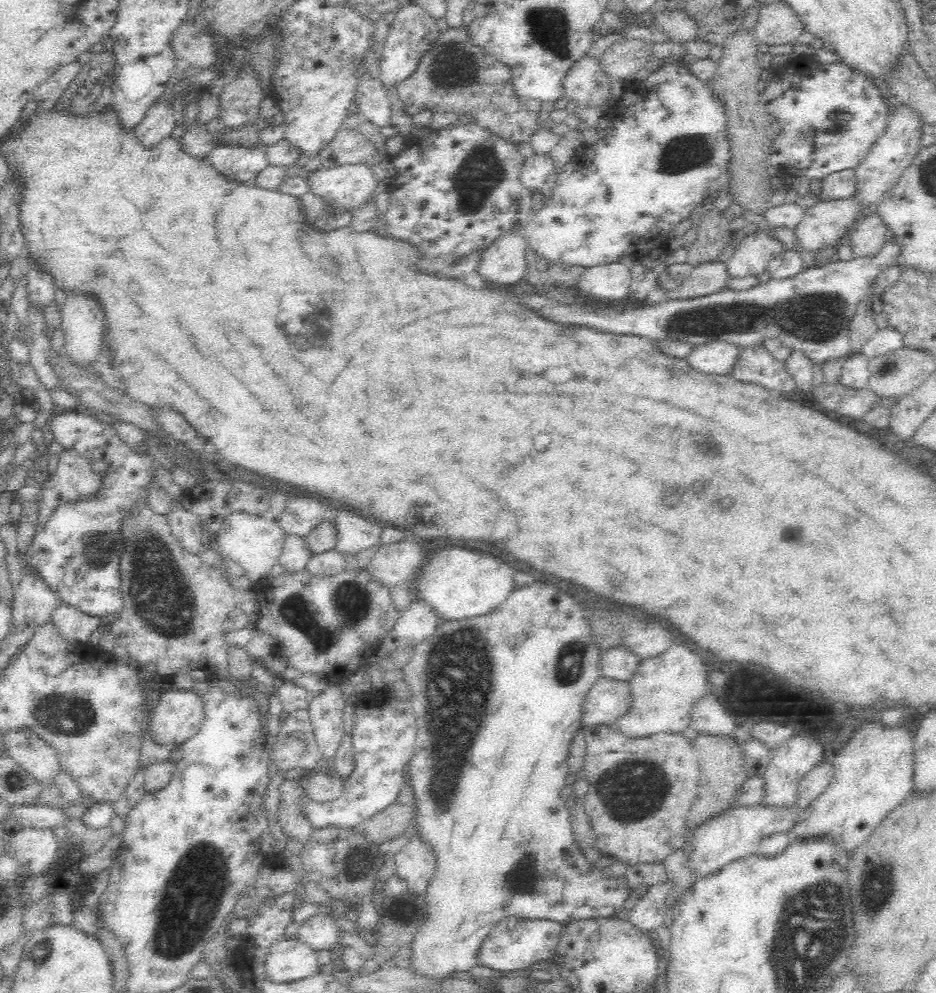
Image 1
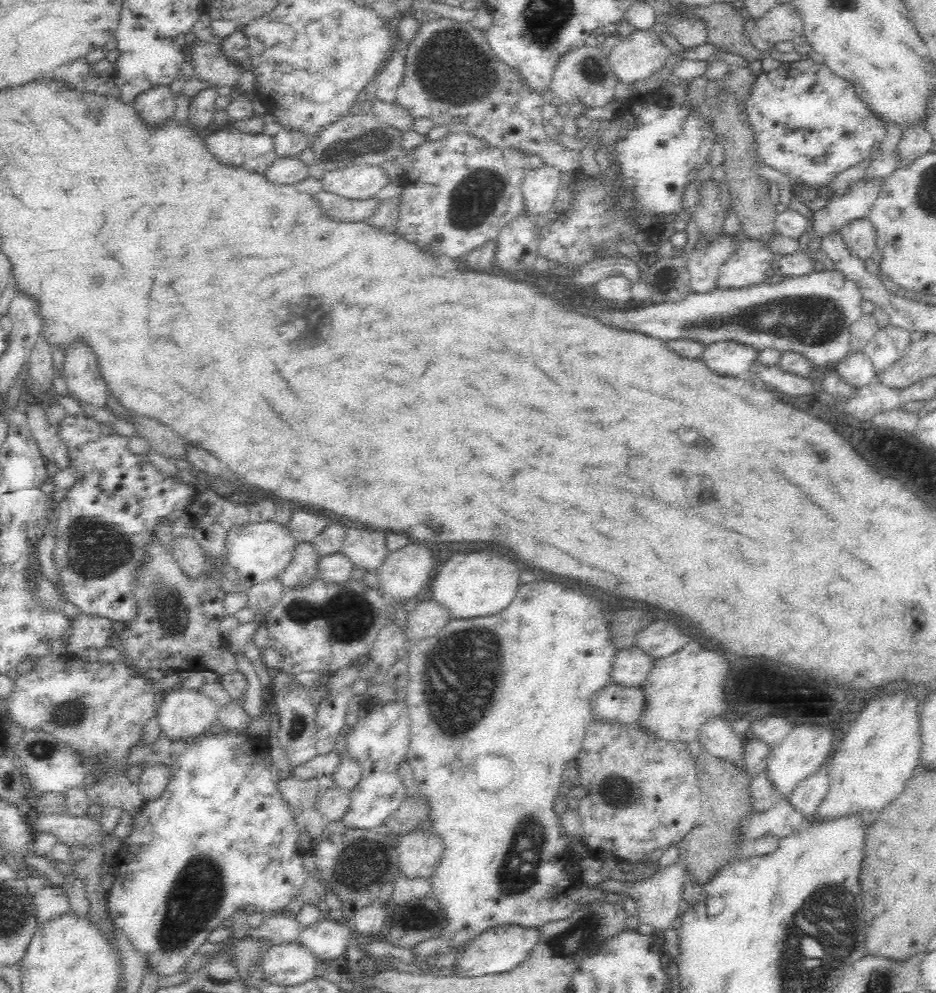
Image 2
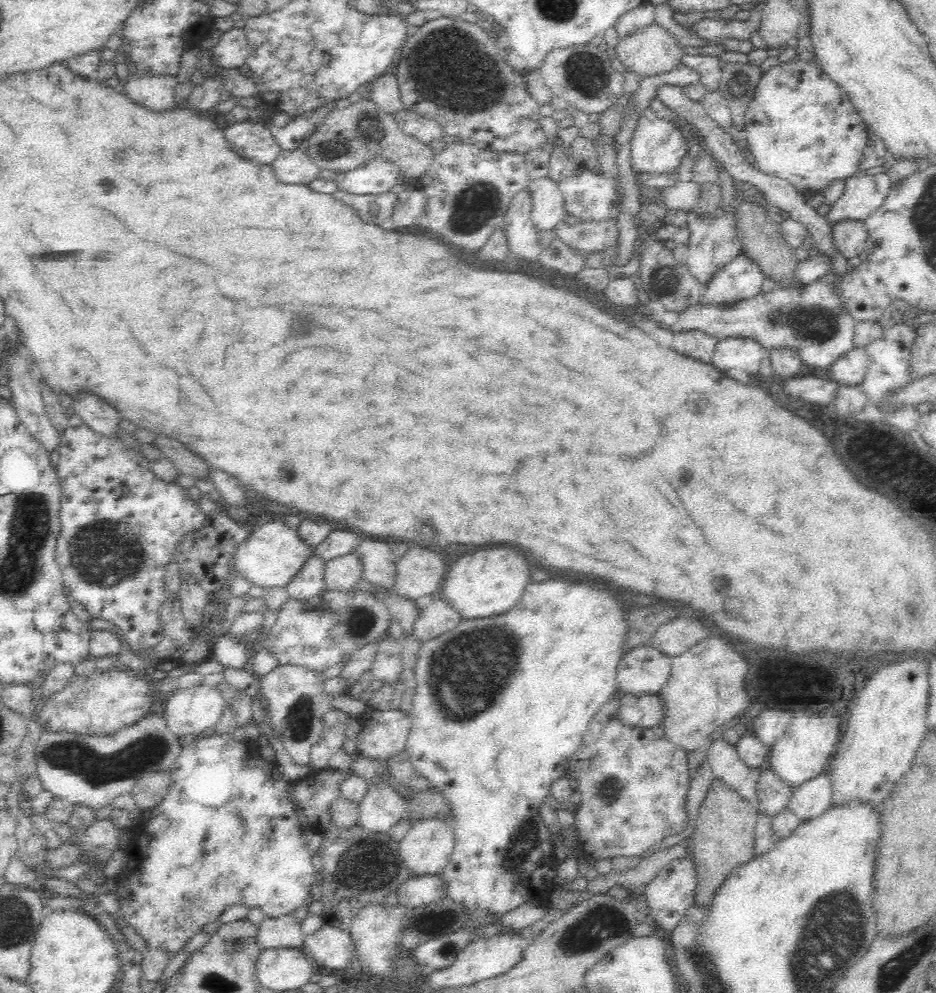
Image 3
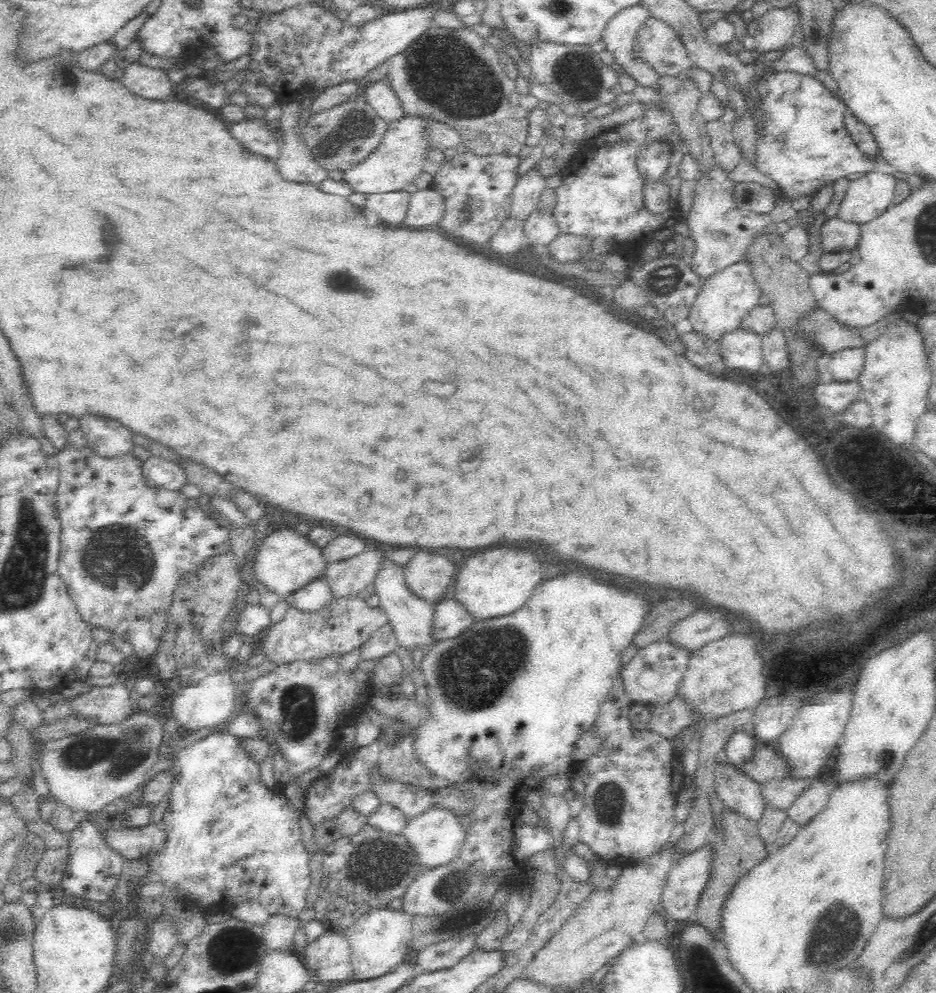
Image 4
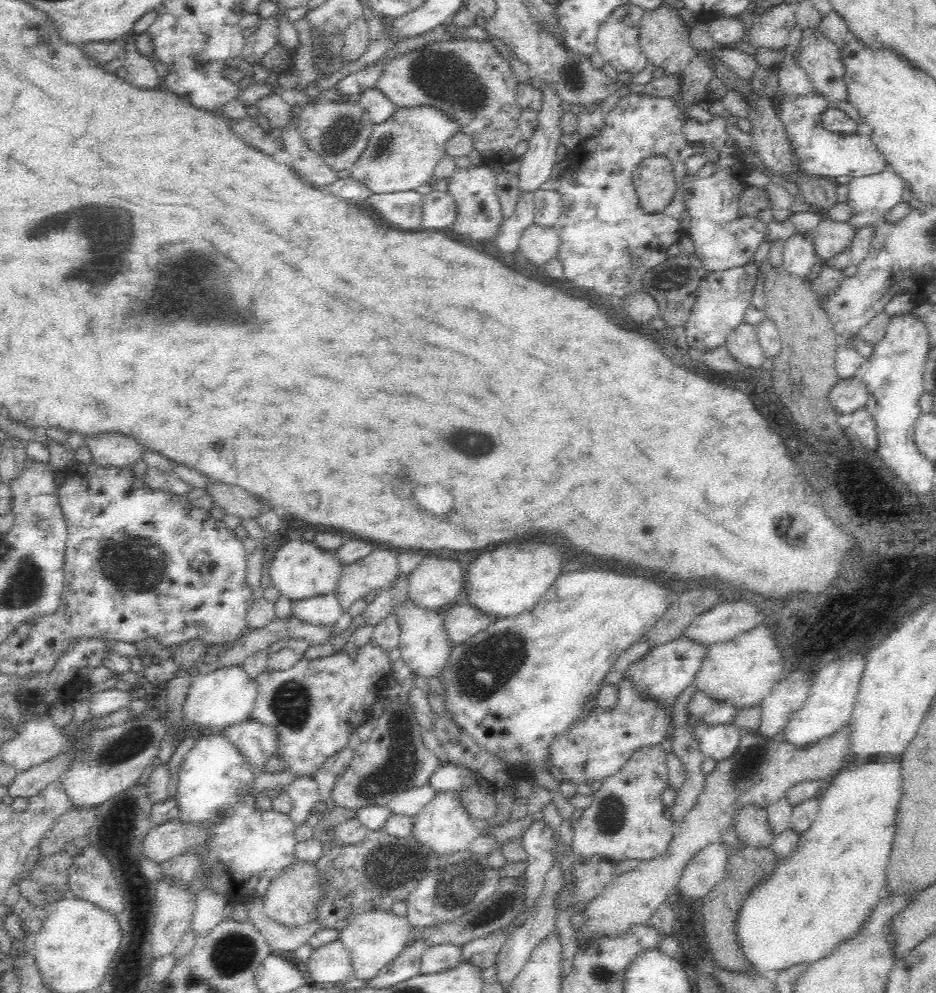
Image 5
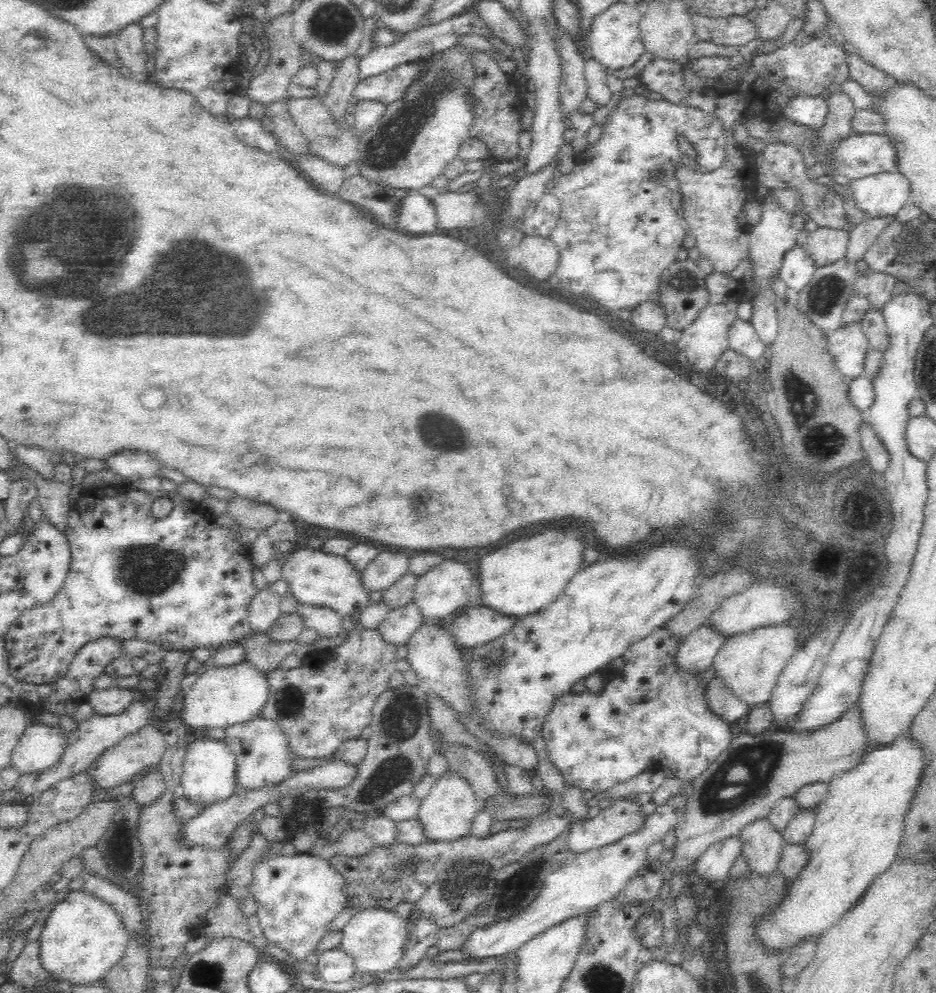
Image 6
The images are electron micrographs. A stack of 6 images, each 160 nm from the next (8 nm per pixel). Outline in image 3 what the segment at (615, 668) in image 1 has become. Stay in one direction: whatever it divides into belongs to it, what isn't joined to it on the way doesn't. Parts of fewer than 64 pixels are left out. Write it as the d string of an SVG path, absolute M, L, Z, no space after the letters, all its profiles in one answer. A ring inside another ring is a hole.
M641 645L624 652L617 664L619 690L642 694L656 693L668 676L669 659L650 645Z

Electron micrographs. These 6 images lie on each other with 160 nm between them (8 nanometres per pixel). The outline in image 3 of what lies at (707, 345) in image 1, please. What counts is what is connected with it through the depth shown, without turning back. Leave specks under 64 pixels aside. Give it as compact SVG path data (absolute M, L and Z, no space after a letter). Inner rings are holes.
M725 338L717 341L711 363L719 371L746 370L758 372L764 354L768 350L752 339Z

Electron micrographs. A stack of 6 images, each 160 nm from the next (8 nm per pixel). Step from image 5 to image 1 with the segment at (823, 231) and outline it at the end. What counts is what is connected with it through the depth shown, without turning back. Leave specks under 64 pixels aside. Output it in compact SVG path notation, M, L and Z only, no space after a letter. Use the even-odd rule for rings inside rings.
M878 213L864 217L855 226L855 232L852 235L850 247L854 256L876 256L888 241L886 237L888 229L887 223Z

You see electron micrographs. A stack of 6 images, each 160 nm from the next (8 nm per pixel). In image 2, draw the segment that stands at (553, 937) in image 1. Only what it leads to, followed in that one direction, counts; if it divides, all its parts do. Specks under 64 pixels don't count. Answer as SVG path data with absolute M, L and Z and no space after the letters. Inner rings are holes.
M504 924L502 926L486 929L479 934L468 946L464 953L455 958L452 965L455 974L462 976L482 976L507 973L520 966L531 953L531 950L540 942L542 931L540 927L518 926L516 924Z

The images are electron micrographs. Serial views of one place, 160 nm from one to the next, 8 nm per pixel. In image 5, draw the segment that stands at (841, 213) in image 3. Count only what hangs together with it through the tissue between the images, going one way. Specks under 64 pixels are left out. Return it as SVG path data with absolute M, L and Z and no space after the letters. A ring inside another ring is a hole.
M893 171L852 177L846 203L852 214L847 220L855 229L872 227L901 200L906 182Z

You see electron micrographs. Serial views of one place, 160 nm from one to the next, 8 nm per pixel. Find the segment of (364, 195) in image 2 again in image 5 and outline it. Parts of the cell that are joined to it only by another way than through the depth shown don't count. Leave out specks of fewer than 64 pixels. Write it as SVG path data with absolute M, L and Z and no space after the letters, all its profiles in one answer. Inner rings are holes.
M399 107L386 122L374 125L366 150L346 173L371 193L414 190L429 182L434 168L445 155L444 142L459 130L454 121L432 107Z

